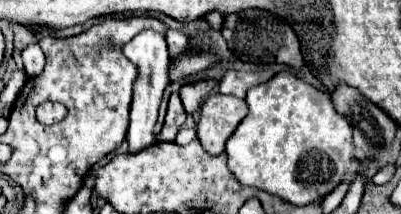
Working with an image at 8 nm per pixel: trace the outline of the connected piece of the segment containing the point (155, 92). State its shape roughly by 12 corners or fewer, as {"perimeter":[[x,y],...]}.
{"perimeter":[[145,29],[123,47],[139,69],[127,131],[129,153],[157,143],[169,83],[165,35]]}

